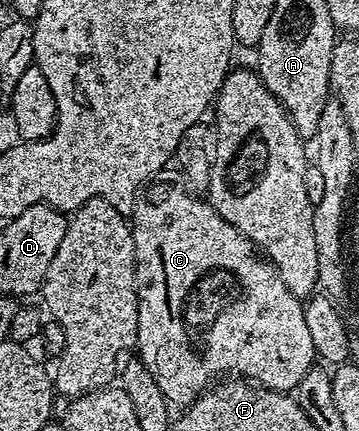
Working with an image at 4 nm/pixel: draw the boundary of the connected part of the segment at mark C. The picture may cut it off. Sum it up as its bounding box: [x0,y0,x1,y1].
[129,182,317,408]

